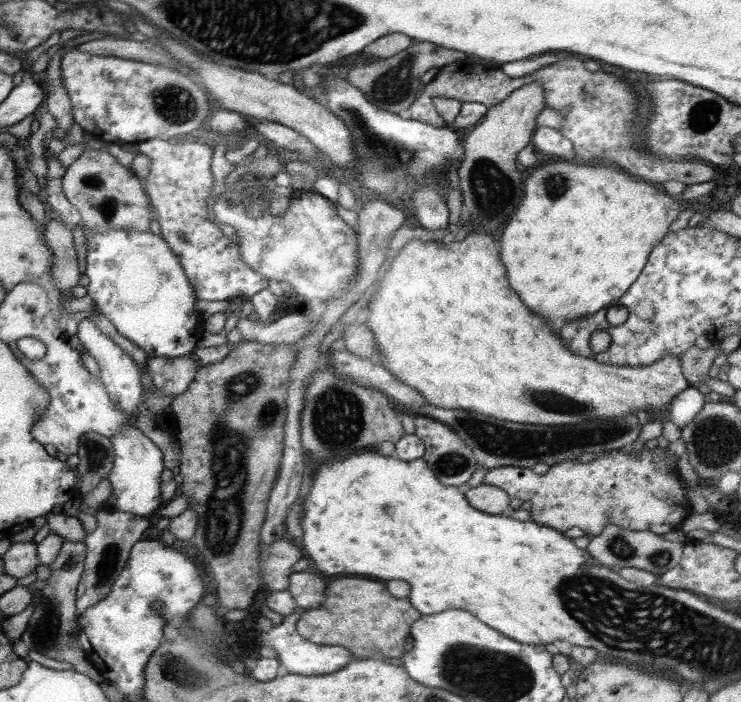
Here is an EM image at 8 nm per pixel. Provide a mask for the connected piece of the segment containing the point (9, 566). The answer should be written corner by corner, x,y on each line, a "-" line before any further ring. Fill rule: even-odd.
34,541
12,543
2,556
6,574
19,580
32,574
39,565
37,543

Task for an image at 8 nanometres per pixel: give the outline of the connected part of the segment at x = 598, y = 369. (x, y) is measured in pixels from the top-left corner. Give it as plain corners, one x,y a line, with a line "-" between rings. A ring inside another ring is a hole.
470,230
470,234
462,240
462,242
451,241
449,238
442,242
422,242
413,239
408,242
399,254
390,261
391,265
382,284
378,286
376,292
376,300
370,301
368,318
365,322
372,331
376,344
381,352
380,364
386,367
398,380
404,384
415,388
425,399
427,404
437,406
438,408
446,408
448,410
464,409
467,411
478,412
483,416
492,416
498,420
509,420
520,424
546,424
546,425
562,425
562,424
578,424
580,422
590,422
591,420
608,420
609,418
618,418
631,412
636,413
640,410
664,410
672,399
680,394
689,386
689,381
681,371
681,362
678,356
665,356
648,366
618,366
613,364
604,364
597,360
577,355
569,348
562,344
561,337
557,337
556,333
544,322
544,318
536,316
534,312
530,312
530,308
518,298
518,294
510,288
508,278
506,278
506,269
500,262
500,253
494,246
492,236
484,234
483,230

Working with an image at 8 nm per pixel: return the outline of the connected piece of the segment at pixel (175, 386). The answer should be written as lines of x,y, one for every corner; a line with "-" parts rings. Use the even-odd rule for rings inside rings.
187,355
184,357
149,357
147,360
147,370
151,374
152,380
160,385
162,395
181,395
199,369
199,364

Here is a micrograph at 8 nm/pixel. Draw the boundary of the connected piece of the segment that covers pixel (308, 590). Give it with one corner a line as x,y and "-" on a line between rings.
312,569
292,572
287,591
294,597
297,606
304,609
320,608
328,585
324,578
327,577

